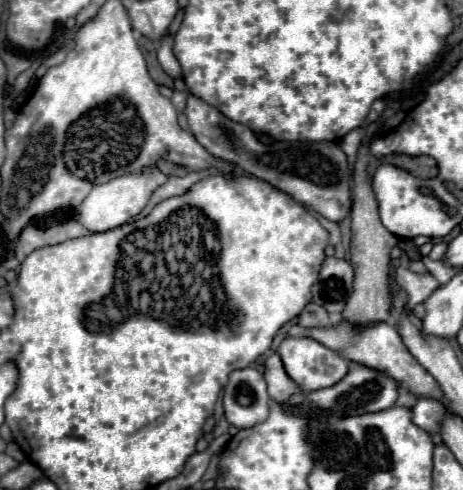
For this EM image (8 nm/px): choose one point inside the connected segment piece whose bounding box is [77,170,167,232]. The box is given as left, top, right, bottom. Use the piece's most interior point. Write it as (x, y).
(112, 204)

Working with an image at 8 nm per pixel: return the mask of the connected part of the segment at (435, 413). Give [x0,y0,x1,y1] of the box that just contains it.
[413,398,445,432]

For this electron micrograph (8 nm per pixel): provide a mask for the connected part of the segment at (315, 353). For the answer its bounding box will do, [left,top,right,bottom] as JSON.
[279,338,349,390]

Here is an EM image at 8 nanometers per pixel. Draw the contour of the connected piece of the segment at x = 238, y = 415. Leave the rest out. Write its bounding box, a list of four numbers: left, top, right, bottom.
[223,368,269,430]

